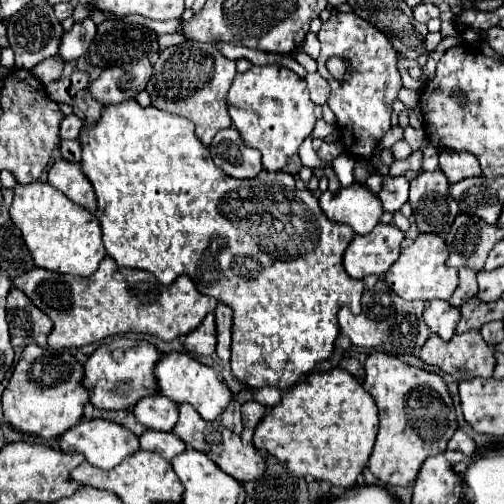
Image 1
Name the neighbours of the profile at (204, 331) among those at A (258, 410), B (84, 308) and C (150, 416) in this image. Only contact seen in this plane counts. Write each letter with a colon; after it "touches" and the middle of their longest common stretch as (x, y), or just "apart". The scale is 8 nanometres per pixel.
A: apart
B: touches (198, 325)
C: apart

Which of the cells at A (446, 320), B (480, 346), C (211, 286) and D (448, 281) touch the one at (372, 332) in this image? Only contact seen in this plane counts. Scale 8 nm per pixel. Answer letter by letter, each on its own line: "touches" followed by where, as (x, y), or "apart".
A: touches (424, 319)
B: touches (424, 343)
C: touches (349, 311)
D: touches (398, 294)

